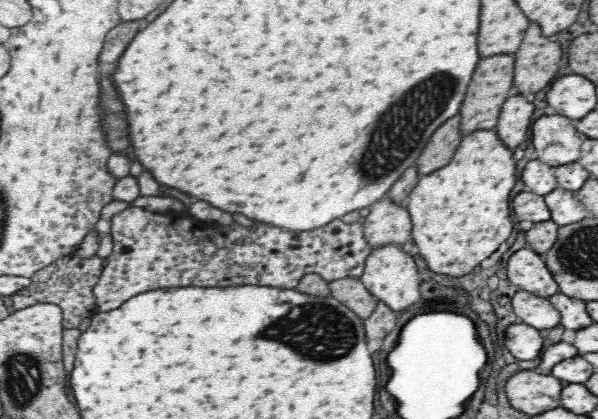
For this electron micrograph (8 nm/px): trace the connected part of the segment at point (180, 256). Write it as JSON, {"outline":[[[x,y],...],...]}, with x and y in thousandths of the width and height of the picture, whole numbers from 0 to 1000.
{"outline":[[[219,489],[209,504],[189,516],[187,575],[189,597],[176,623],[176,642],[166,673],[157,683],[164,745],[182,745],[197,737],[219,709],[251,692],[303,687],[328,680],[331,685],[385,683],[458,683],[462,690],[498,692],[505,702],[525,709],[552,706],[552,673],[572,663],[602,666],[612,637],[614,613],[622,587],[612,578],[607,537],[579,535],[565,523],[528,551],[490,556],[465,542],[426,532],[428,551],[408,542],[368,542],[326,525],[318,511],[251,508]]]}

